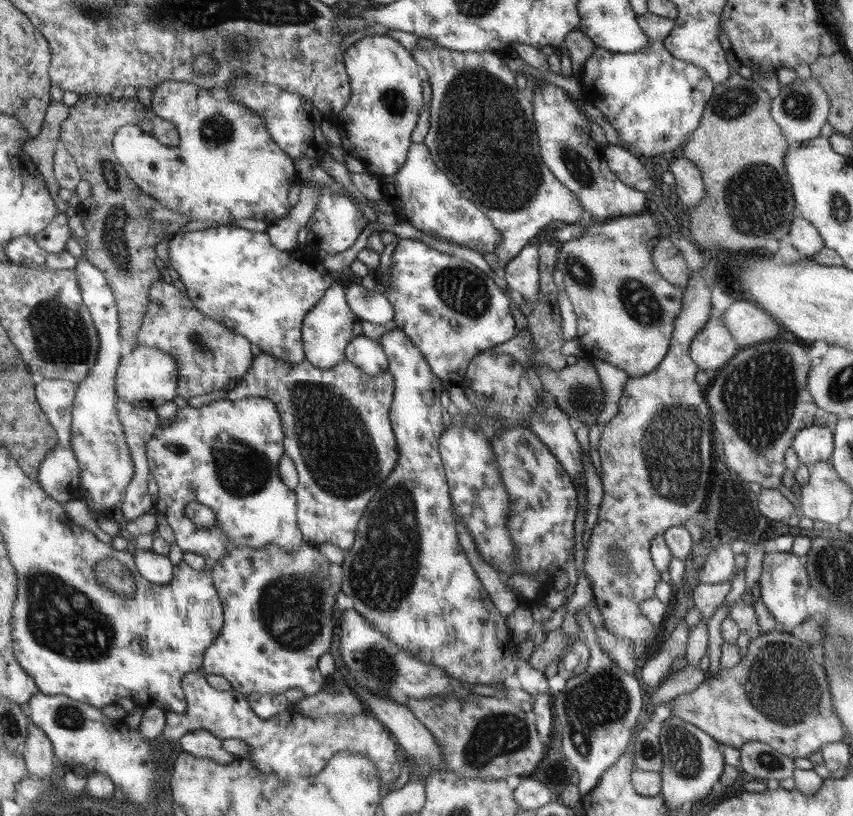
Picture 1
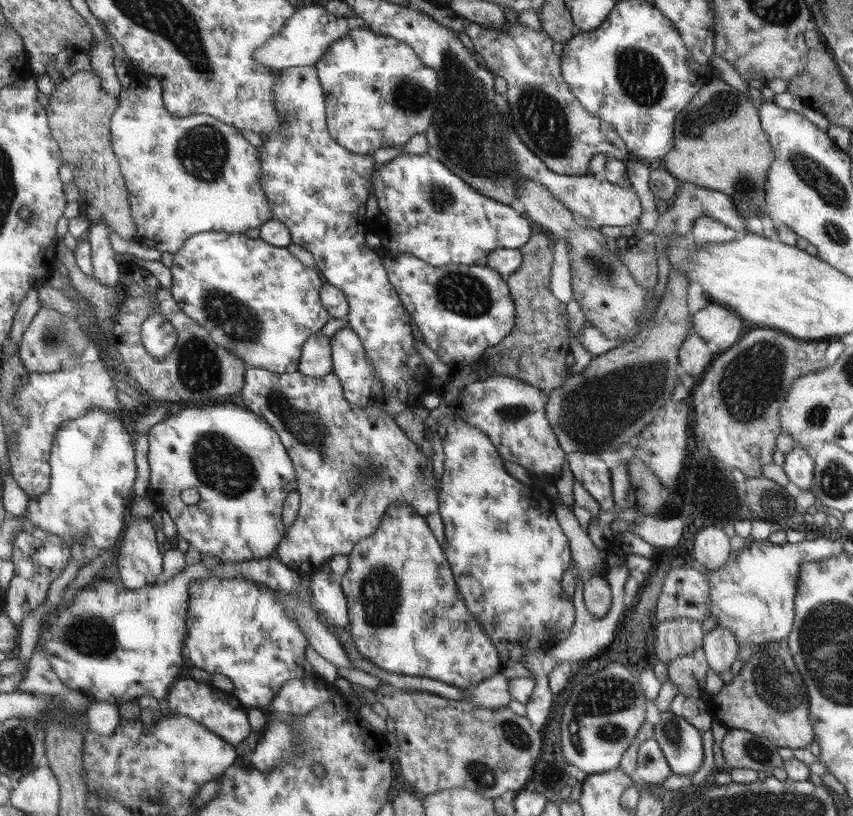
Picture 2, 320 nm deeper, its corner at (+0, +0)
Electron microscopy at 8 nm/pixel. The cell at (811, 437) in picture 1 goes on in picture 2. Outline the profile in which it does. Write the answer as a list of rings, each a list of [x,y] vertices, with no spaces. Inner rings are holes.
[[[794,447],[785,454],[785,461],[782,463],[786,476],[802,490],[809,490],[813,484],[814,461],[808,455],[806,448]]]

